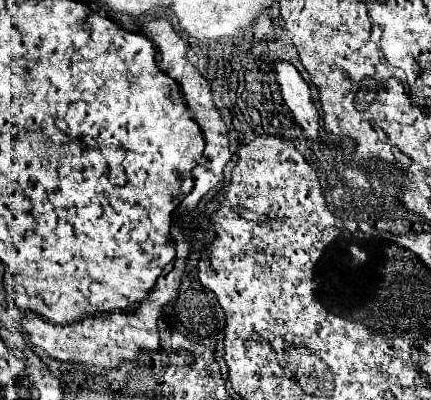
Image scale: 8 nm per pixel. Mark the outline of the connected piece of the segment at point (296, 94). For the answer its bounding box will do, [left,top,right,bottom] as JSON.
[274,63,326,145]

